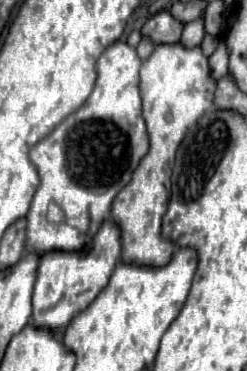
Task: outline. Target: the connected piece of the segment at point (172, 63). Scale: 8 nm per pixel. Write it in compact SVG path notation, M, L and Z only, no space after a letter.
M160 44L142 64L140 98L150 150L132 174L132 180L112 202L112 222L120 228L122 238L122 260L136 260L136 264L168 264L172 258L172 242L162 240L160 236L162 216L168 208L166 184L170 184L174 154L186 130L194 126L208 108L212 108L214 88L216 84L208 74L208 60L198 46L186 50L182 44Z

